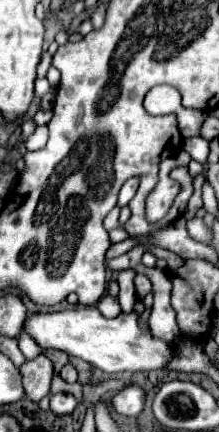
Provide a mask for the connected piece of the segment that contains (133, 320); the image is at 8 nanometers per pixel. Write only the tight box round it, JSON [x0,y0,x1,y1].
[23,307,173,373]

